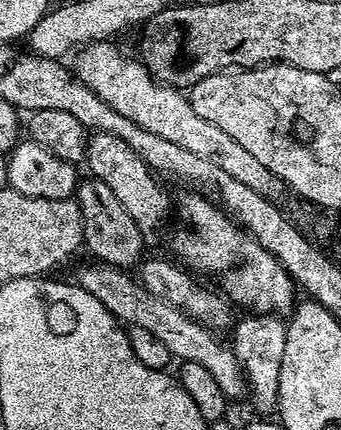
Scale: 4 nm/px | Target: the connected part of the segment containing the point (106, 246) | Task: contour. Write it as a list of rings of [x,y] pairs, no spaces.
[[[93,178],[81,181],[77,185],[76,200],[83,220],[83,238],[85,249],[90,250],[93,259],[121,270],[135,267],[143,259],[142,248],[145,239],[132,216],[126,212],[110,188],[100,180]]]

